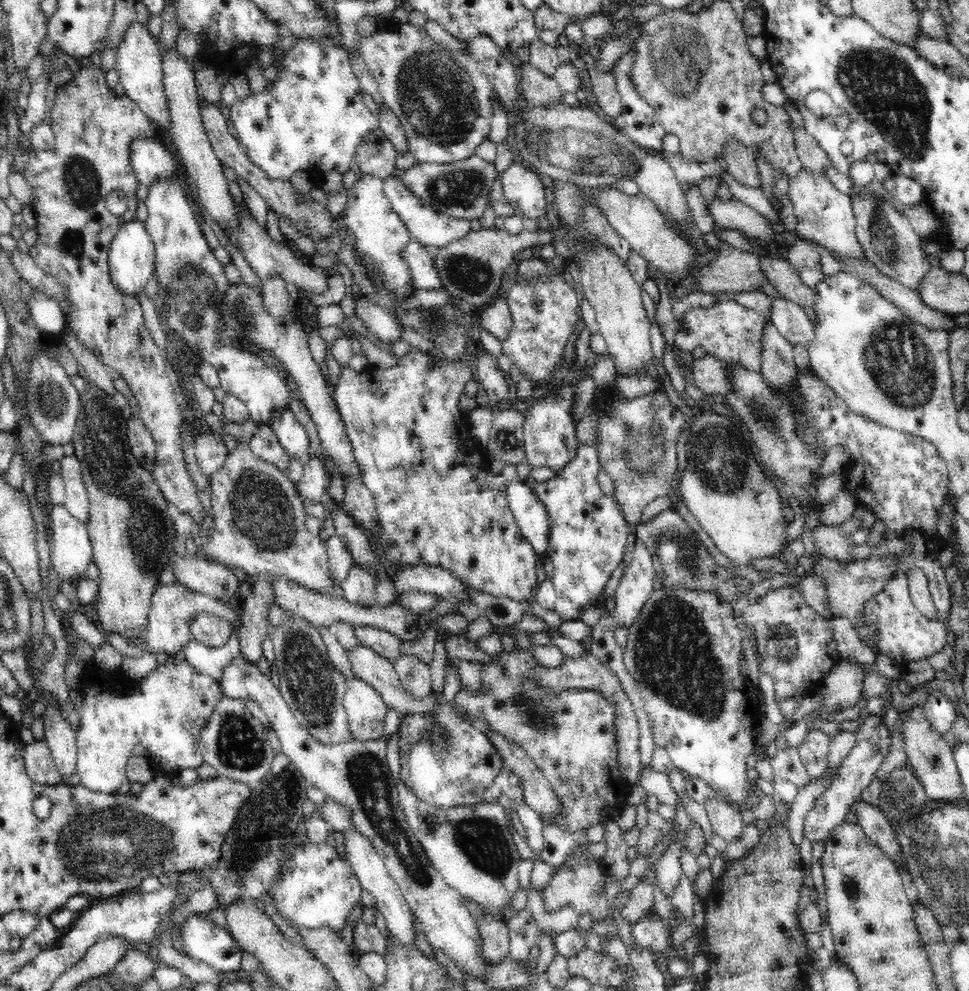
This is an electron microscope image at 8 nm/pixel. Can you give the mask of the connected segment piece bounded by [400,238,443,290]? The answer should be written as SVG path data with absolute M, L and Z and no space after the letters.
M413 238L402 248L400 255L409 265L414 290L442 289L443 282L441 282L440 274L437 274L436 266L434 266L435 256L430 256L424 245Z

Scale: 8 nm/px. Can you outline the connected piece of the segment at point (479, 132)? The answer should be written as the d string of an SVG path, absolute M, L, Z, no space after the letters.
M392 21L391 23L380 24L375 32L365 36L359 43L359 54L363 58L376 84L378 84L378 90L384 98L384 104L399 118L408 140L409 152L418 163L448 165L454 162L464 161L466 158L472 158L475 155L476 146L479 146L489 137L492 114L494 114L492 96L498 98L498 104L502 106L504 112L510 115L510 118L512 118L512 114L514 115L518 111L518 100L522 97L520 95L521 90L518 88L518 84L520 84L518 66L514 65L506 57L506 53L501 48L498 48L498 45L488 36L474 37L472 40L465 42L465 51L456 51L454 49L448 49L442 46L442 44L438 44L426 33L426 29L424 28L417 28L409 22L397 23L396 21Z

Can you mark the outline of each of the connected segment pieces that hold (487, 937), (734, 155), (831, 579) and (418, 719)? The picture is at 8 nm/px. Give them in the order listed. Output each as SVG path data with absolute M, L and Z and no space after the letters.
M491 914L476 915L476 925L480 933L482 957L495 965L508 959L510 937L506 922L496 920Z
M728 142L724 148L724 165L736 181L747 188L760 188L760 173L756 159L746 145L740 142Z
M894 553L877 557L870 556L848 563L841 563L818 555L818 566L816 566L816 572L824 581L826 591L828 591L830 611L835 618L848 618L852 626L858 622L858 614L862 612L864 604L885 586L894 570L896 570L896 555Z
M433 691L431 694L436 694L436 706L433 707L433 711L428 711L425 714L417 712L416 714L404 715L401 725L399 726L398 742L400 747L401 779L408 785L408 788L412 790L418 798L420 798L420 800L426 801L429 805L434 805L442 809L450 809L460 805L468 805L469 808L474 808L474 806L484 803L484 791L488 790L489 786L495 781L495 778L502 772L504 760L500 759L500 754L496 751L496 747L492 747L492 742L488 739L485 731L476 729L470 724L468 717L462 717L456 713L457 710L455 710L449 702L445 702L445 698L443 698L442 693L436 693Z

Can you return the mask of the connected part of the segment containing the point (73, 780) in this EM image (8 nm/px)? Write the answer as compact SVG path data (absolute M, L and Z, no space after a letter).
M44 739L35 740L24 748L24 766L26 774L36 783L41 785L77 785L80 778L76 773L70 778L63 778L59 767L52 759L48 744Z

